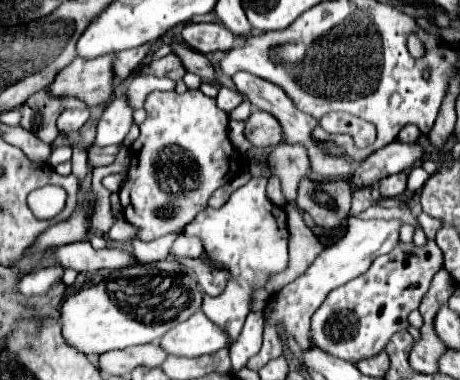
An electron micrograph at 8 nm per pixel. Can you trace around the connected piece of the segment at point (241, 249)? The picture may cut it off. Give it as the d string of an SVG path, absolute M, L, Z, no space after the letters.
M251 177L249 183L233 191L221 209L207 207L185 227L185 235L197 235L203 241L207 259L231 271L225 293L219 297L205 297L201 307L215 325L221 325L221 329L229 333L229 345L239 337L245 317L251 311L253 289L265 287L273 273L279 273L287 267L287 217L285 211L269 201L265 187L265 177Z

